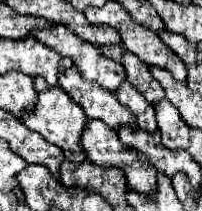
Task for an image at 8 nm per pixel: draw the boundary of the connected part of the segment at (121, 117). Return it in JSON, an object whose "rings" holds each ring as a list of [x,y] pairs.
{"rings":[[[75,65],[65,73],[61,73],[59,85],[73,97],[73,101],[77,101],[77,105],[83,107],[89,119],[101,119],[115,131],[121,127],[131,127],[133,131],[137,129],[133,113],[129,113],[129,109],[125,109],[113,93],[105,93],[101,85],[93,85],[93,81],[85,81],[77,73]]]}

